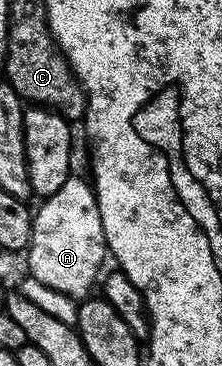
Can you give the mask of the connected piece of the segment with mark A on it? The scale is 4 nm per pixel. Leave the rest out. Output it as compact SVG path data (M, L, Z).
M71 174L56 194L39 203L42 205L33 213L32 238L24 256L32 279L44 282L44 286L52 286L52 290L60 290L60 294L70 296L76 302L87 299L93 288L95 291L103 271L102 263L108 260L104 222L100 222L94 185L83 176Z

